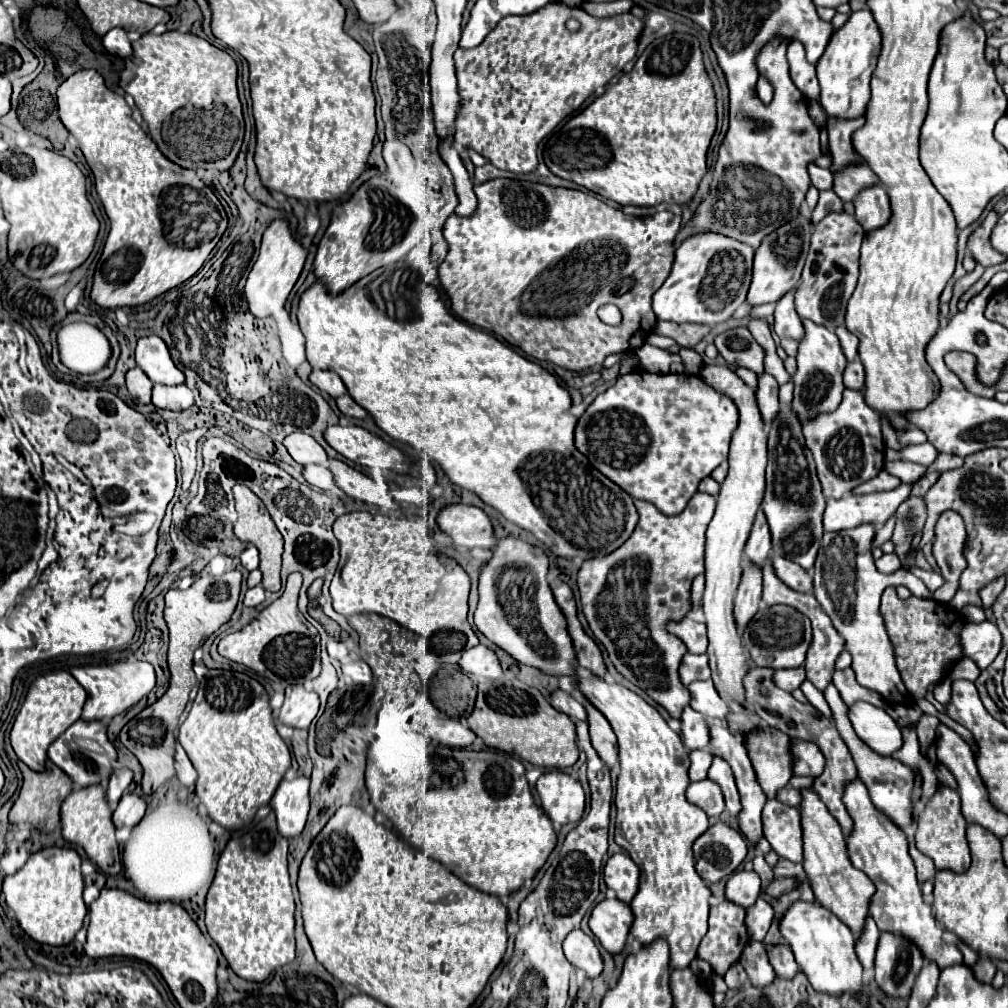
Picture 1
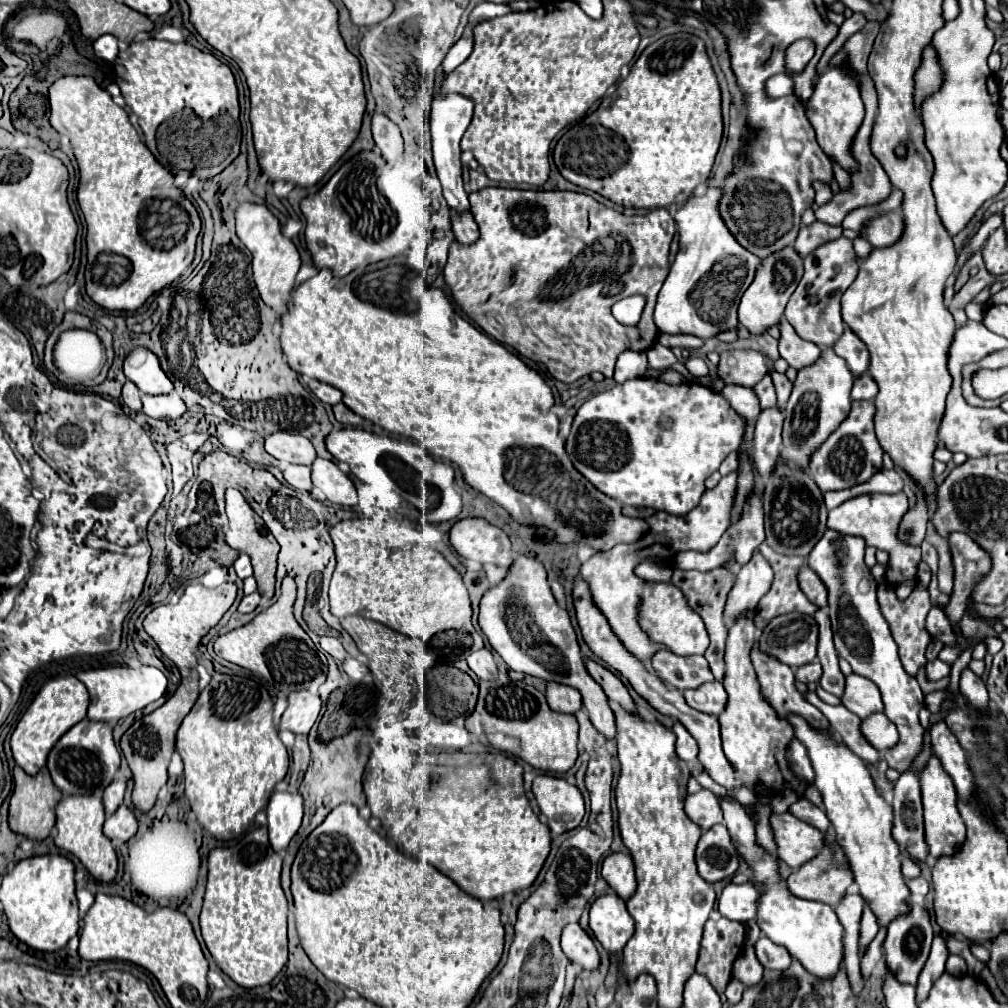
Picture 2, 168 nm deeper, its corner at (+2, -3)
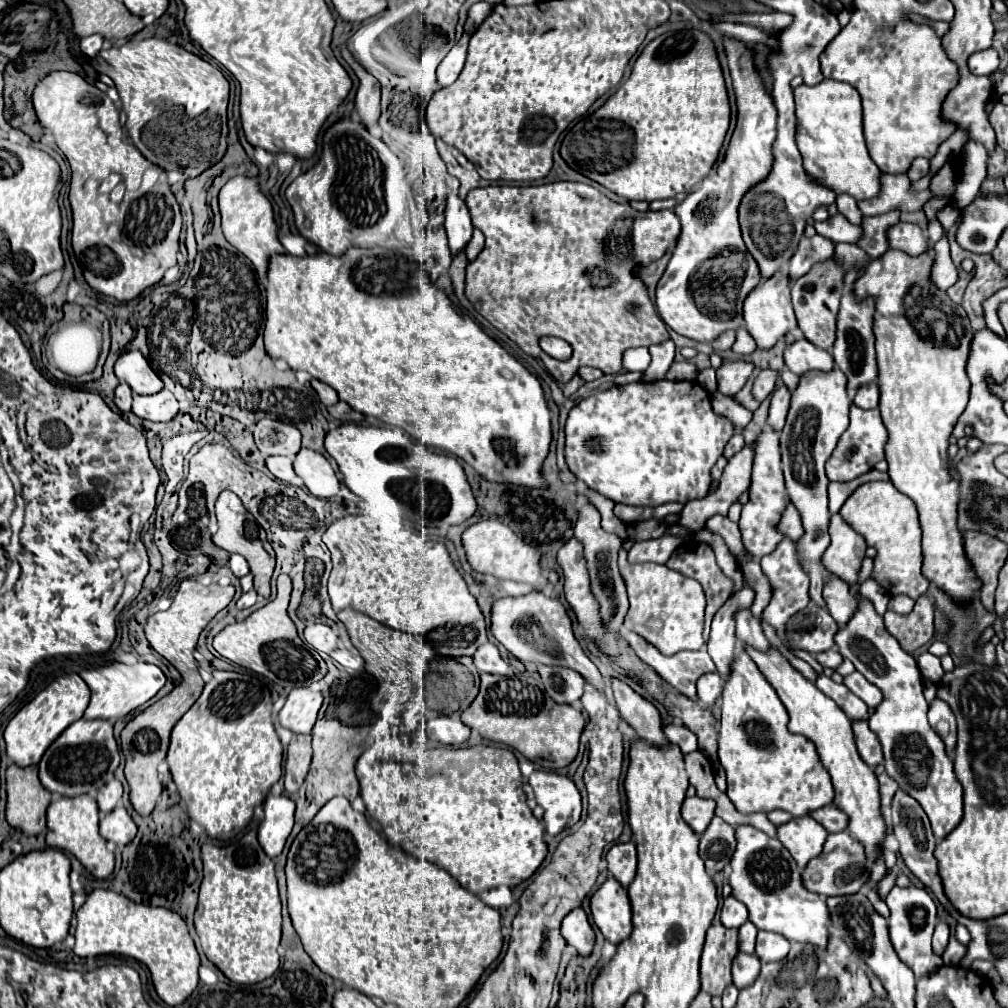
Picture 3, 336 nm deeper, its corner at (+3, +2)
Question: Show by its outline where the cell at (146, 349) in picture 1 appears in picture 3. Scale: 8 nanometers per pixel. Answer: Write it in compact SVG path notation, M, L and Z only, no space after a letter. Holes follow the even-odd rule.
M128 351L120 355L114 365L114 373L138 395L152 395L164 389L164 381L154 373L154 369L140 351Z

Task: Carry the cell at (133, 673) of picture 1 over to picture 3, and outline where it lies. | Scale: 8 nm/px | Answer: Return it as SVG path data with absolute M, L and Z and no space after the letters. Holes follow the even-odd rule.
M110 663L98 669L82 669L80 677L86 681L86 685L92 691L90 705L84 713L84 719L108 719L116 721L126 717L136 707L150 701L166 683L166 677L160 667L150 663L136 663L136 665L124 665L124 663Z

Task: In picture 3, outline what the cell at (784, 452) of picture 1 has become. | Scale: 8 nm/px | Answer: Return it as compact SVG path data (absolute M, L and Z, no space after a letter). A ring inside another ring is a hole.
M794 503L786 505L786 509L784 509L782 517L780 517L780 523L778 523L778 531L786 539L792 539L792 541L798 541L804 535L802 517L800 517L800 511L794 507Z

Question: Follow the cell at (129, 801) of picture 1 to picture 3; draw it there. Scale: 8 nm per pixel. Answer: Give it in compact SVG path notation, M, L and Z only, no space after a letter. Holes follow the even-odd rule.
M118 805L100 821L100 835L108 841L114 841L118 847L124 847L128 841L134 839L136 823L132 821L124 805Z

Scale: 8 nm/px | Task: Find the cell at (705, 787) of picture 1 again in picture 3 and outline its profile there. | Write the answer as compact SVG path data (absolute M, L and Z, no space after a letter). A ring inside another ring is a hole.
M694 795L694 797L686 797L684 799L682 817L700 835L710 825L710 821L714 817L714 809L716 807L714 807L712 799L702 799L702 797Z

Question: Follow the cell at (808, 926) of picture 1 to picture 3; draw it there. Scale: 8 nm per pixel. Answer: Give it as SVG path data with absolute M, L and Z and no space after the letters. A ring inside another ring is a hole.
M750 825L736 827L736 841L738 845L732 855L732 873L728 883L732 885L732 895L748 907L750 921L762 931L784 935L788 941L810 943L826 949L830 939L830 911L826 897L802 887L800 869L786 847Z

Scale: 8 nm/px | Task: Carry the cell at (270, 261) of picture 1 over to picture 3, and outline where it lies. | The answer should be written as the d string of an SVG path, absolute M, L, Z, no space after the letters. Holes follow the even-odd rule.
M234 177L234 179L230 179L230 181L222 187L222 191L220 191L220 213L222 213L222 231L224 231L224 237L228 239L230 245L234 245L234 249L236 249L238 253L246 255L246 257L254 263L260 281L266 283L266 271L268 271L268 265L270 265L270 257L272 257L272 255L286 255L288 251L284 249L284 245L282 245L280 239L278 239L278 227L276 227L276 223L274 223L272 205L270 205L270 201L260 193L258 183L256 183L254 179L250 179L250 177Z

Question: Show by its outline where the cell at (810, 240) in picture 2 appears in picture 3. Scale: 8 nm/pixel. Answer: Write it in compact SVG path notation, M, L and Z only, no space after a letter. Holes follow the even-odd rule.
M814 235L814 237L802 237L796 253L790 259L790 279L798 279L806 269L810 269L814 263L828 259L834 255L834 243L828 237Z

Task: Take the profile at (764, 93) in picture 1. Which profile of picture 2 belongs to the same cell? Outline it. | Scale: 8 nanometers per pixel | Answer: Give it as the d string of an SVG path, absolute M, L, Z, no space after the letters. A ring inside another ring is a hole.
M773 76L773 78L767 82L767 94L773 96L773 98L793 94L793 82L791 82L787 76Z

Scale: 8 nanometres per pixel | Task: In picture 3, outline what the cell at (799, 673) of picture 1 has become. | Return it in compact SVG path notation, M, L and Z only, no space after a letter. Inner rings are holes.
M834 649L830 651L824 651L824 653L818 653L816 655L816 661L822 665L822 667L828 667L828 669L836 669L840 663L842 663L842 655Z

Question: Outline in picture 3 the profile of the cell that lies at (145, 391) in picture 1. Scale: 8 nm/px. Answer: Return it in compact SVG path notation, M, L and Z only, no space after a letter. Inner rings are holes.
M120 383L120 385L116 387L114 403L116 403L116 407L118 407L120 411L124 411L124 413L130 411L130 407L132 407L132 389L126 387L126 383Z

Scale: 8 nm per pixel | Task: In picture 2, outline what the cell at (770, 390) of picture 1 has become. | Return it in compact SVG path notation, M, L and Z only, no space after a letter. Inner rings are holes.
M779 408L763 410L757 418L753 438L753 460L757 472L763 476L769 476L779 460L781 426L783 426L783 414Z

